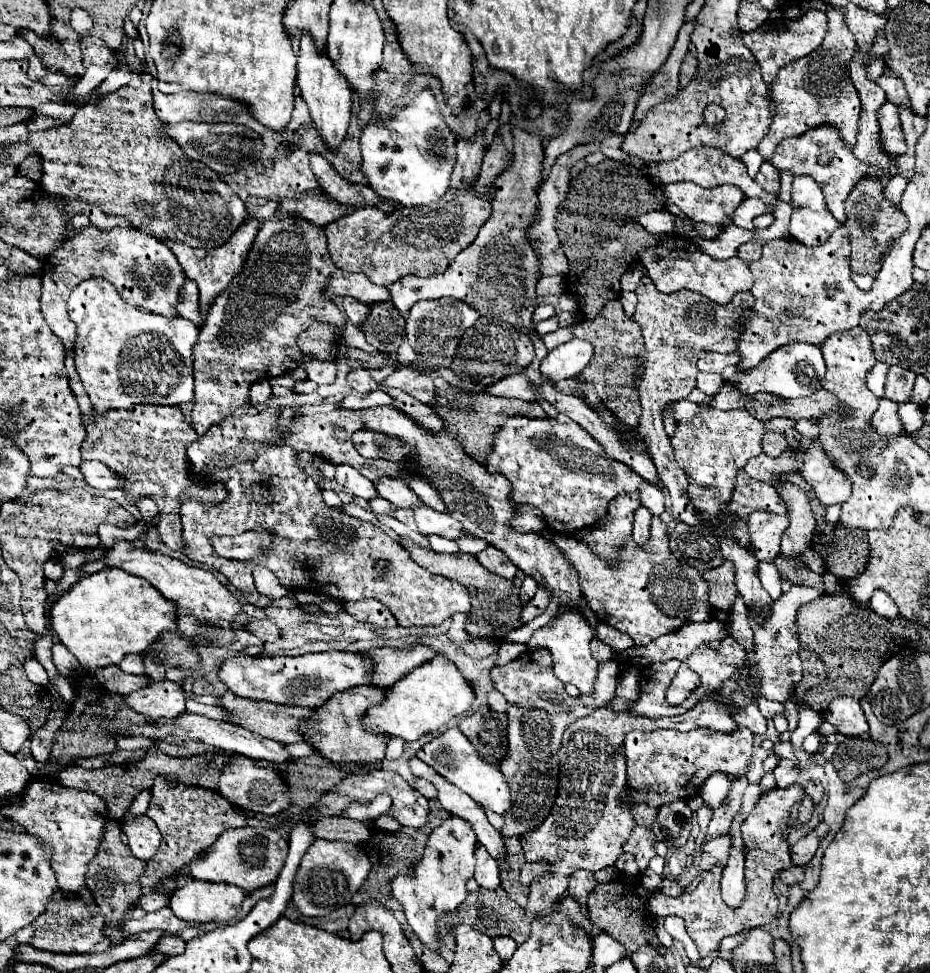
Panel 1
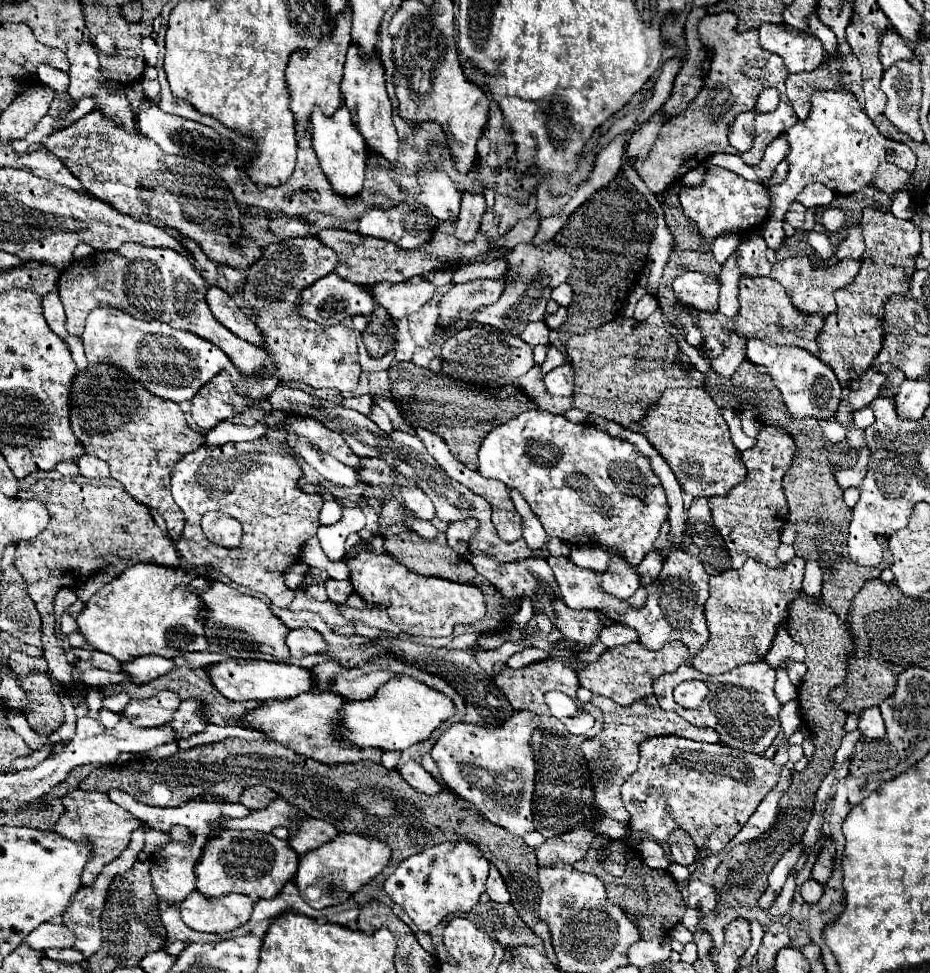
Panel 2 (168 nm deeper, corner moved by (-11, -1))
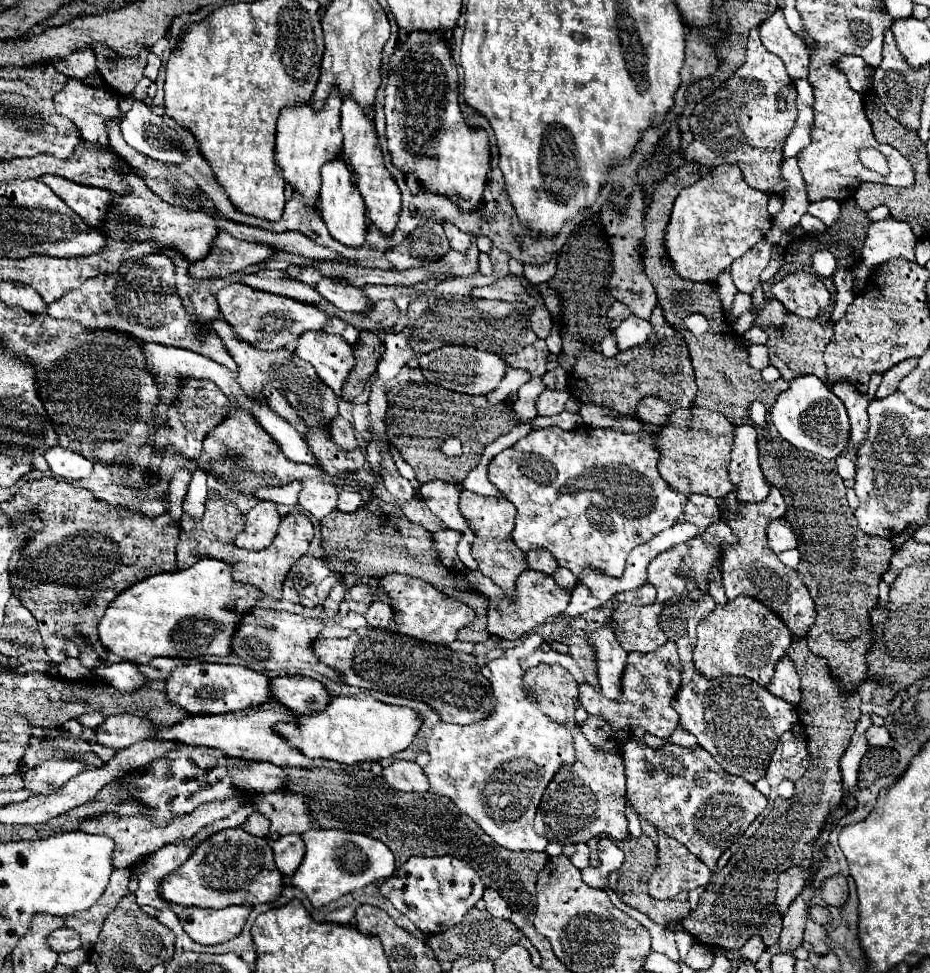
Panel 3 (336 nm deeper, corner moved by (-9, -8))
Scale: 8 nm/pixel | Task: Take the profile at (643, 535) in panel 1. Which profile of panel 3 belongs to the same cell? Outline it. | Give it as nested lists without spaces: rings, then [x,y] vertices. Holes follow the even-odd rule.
[[[645,583],[639,589],[623,591],[623,593],[615,595],[615,597],[617,597],[617,601],[625,601],[625,603],[631,603],[631,605],[649,605],[649,603],[655,601],[657,593],[655,593],[655,587],[651,583]]]

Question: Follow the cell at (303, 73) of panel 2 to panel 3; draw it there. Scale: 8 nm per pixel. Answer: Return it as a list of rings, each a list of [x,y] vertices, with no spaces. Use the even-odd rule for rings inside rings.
[[[335,87],[331,91],[331,95],[327,97],[321,111],[315,111],[311,107],[311,101],[309,101],[309,103],[283,107],[279,113],[275,159],[277,159],[279,167],[283,169],[285,181],[295,191],[299,191],[303,195],[303,201],[307,205],[317,203],[319,187],[321,187],[321,177],[319,177],[321,165],[341,153],[343,135],[339,129],[339,119],[341,119],[339,109],[341,109],[341,93],[339,93],[339,87]]]

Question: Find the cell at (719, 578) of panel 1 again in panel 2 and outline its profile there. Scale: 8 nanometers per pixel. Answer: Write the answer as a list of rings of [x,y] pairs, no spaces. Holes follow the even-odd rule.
[[[795,556],[783,568],[757,566],[755,560],[747,560],[739,570],[725,570],[711,576],[711,594],[705,602],[709,644],[691,658],[689,666],[703,674],[723,674],[741,664],[763,660],[777,628],[785,622],[793,600],[799,596],[803,572],[805,560]]]

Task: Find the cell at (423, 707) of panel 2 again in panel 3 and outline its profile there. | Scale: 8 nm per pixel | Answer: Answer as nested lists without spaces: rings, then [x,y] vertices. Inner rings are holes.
[[[357,693],[351,697],[335,697],[325,711],[309,717],[303,715],[299,723],[279,723],[277,731],[307,757],[323,757],[351,765],[359,761],[381,761],[399,751],[405,751],[421,729],[423,719],[425,717],[421,713],[409,707],[381,703],[367,693]]]

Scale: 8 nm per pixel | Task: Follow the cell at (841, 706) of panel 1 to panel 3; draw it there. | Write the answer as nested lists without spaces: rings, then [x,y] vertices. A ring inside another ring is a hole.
[[[871,725],[871,727],[867,729],[867,743],[869,743],[871,747],[887,747],[889,741],[891,741],[891,737],[889,737],[889,731],[887,731],[885,727],[875,727],[875,725]]]

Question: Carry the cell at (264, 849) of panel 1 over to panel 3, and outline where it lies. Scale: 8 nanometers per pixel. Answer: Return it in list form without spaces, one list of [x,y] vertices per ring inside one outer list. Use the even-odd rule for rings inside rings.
[[[237,827],[237,829],[217,831],[209,839],[205,839],[199,845],[199,851],[195,851],[195,855],[191,855],[191,859],[187,863],[183,863],[183,867],[179,871],[173,871],[171,875],[167,875],[167,879],[163,879],[161,895],[163,895],[163,899],[183,905],[183,907],[209,907],[209,909],[223,909],[229,905],[255,907],[259,903],[277,901],[283,887],[285,887],[283,875],[275,867],[275,859],[273,859],[269,841],[263,837],[253,837]]]

